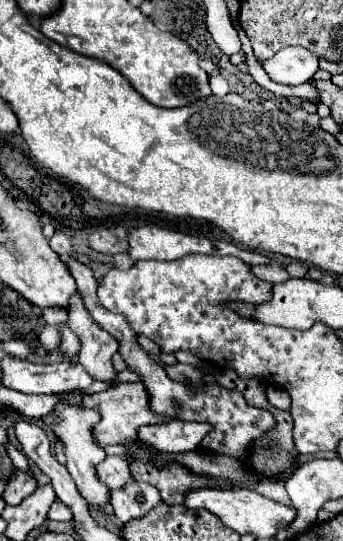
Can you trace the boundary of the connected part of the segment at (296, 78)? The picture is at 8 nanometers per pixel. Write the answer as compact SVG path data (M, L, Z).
M285 47L271 59L261 61L267 75L283 85L301 85L317 73L317 57L303 47Z

